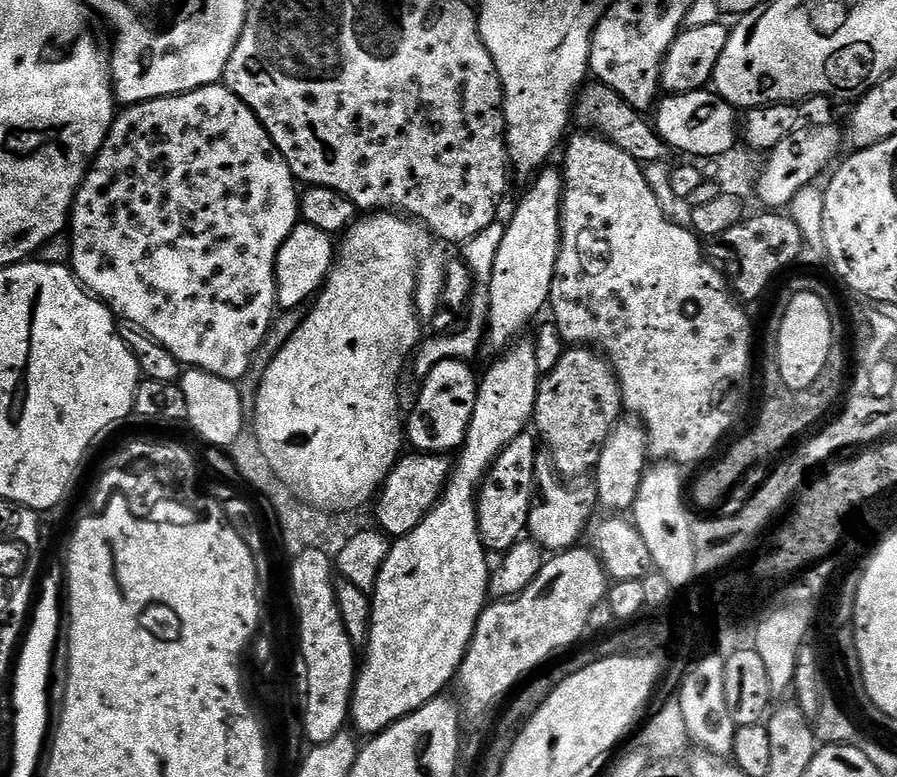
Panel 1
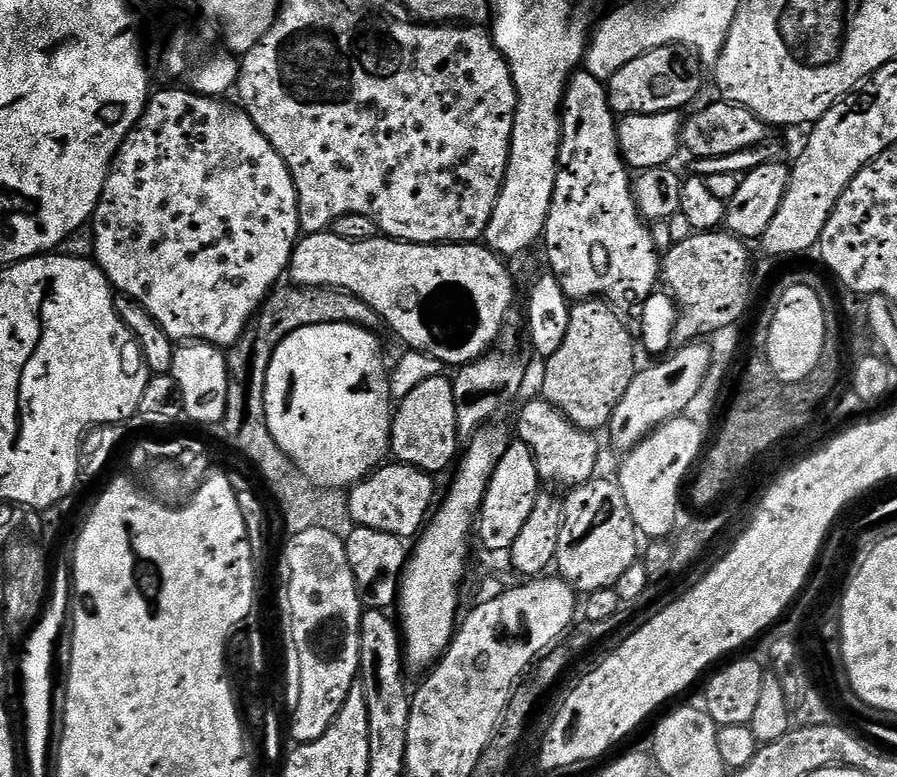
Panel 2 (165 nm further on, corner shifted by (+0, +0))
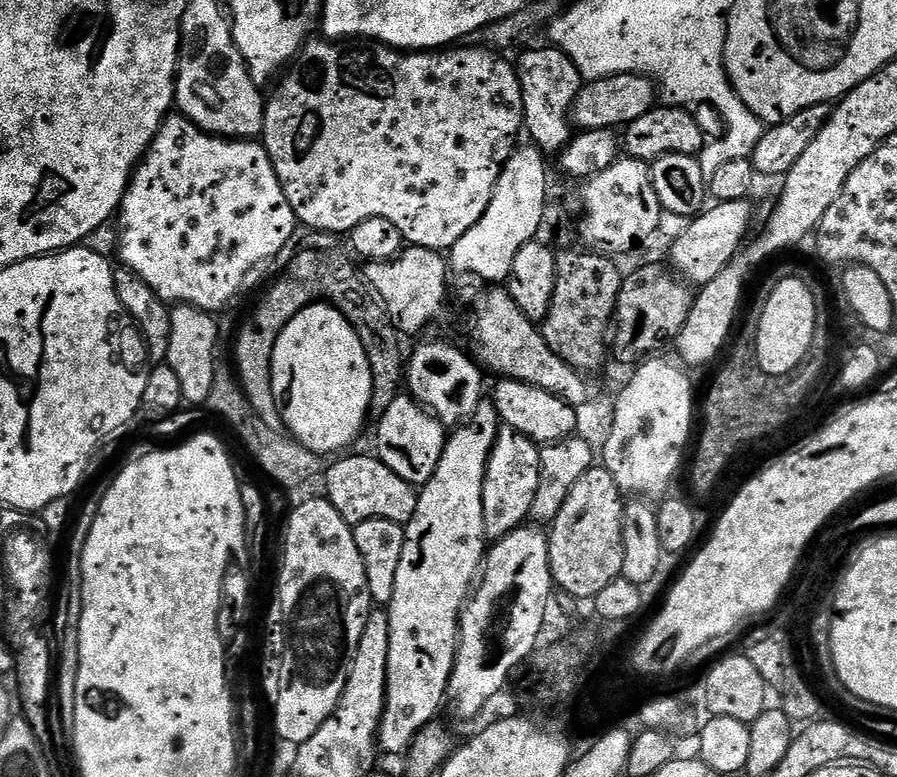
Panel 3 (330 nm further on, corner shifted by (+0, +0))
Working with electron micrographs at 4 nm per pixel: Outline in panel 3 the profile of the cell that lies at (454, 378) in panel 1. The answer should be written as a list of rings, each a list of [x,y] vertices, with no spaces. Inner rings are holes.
[[[401,394],[390,402],[386,414],[378,417],[376,428],[375,455],[383,464],[390,466],[398,478],[413,486],[422,486],[438,470],[446,439],[445,425],[441,424],[424,405],[412,399],[411,395]]]

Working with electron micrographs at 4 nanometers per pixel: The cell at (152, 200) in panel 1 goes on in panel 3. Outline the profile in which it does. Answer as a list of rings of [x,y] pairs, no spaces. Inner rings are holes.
[[[179,114],[169,115],[160,133],[154,138],[154,142],[144,153],[144,159],[136,166],[132,174],[132,181],[128,184],[126,194],[122,198],[118,209],[118,227],[120,230],[120,251],[118,260],[125,268],[129,268],[158,298],[168,301],[172,306],[187,306],[200,308],[209,314],[220,314],[220,311],[235,298],[240,292],[240,287],[246,284],[250,270],[258,266],[258,262],[266,262],[266,258],[274,258],[292,241],[298,232],[298,221],[294,210],[290,210],[290,202],[286,202],[286,194],[282,190],[282,182],[274,170],[272,160],[264,149],[263,143],[251,140],[229,140],[223,136],[211,136],[209,132],[203,132],[197,124],[191,124],[185,116]]]

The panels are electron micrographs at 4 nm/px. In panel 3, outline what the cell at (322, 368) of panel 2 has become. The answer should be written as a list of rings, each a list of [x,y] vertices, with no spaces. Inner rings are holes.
[[[313,302],[305,311],[299,312],[286,330],[282,330],[274,346],[272,389],[284,427],[299,447],[321,454],[340,454],[348,450],[343,448],[350,447],[359,438],[364,419],[369,419],[372,406],[370,362],[364,359],[364,348],[358,342],[352,323],[341,312],[330,310],[324,302]]]

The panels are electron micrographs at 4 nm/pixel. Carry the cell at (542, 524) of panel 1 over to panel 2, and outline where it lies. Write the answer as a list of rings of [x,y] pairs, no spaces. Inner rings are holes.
[[[543,398],[532,400],[529,404],[521,403],[520,417],[516,420],[516,432],[519,443],[530,446],[530,450],[534,454],[534,462],[538,466],[538,474],[541,481],[548,482],[553,480],[556,484],[568,484],[567,486],[575,486],[585,484],[588,480],[593,479],[597,475],[596,467],[600,464],[600,444],[595,439],[593,433],[585,432],[567,420],[554,405]]]

